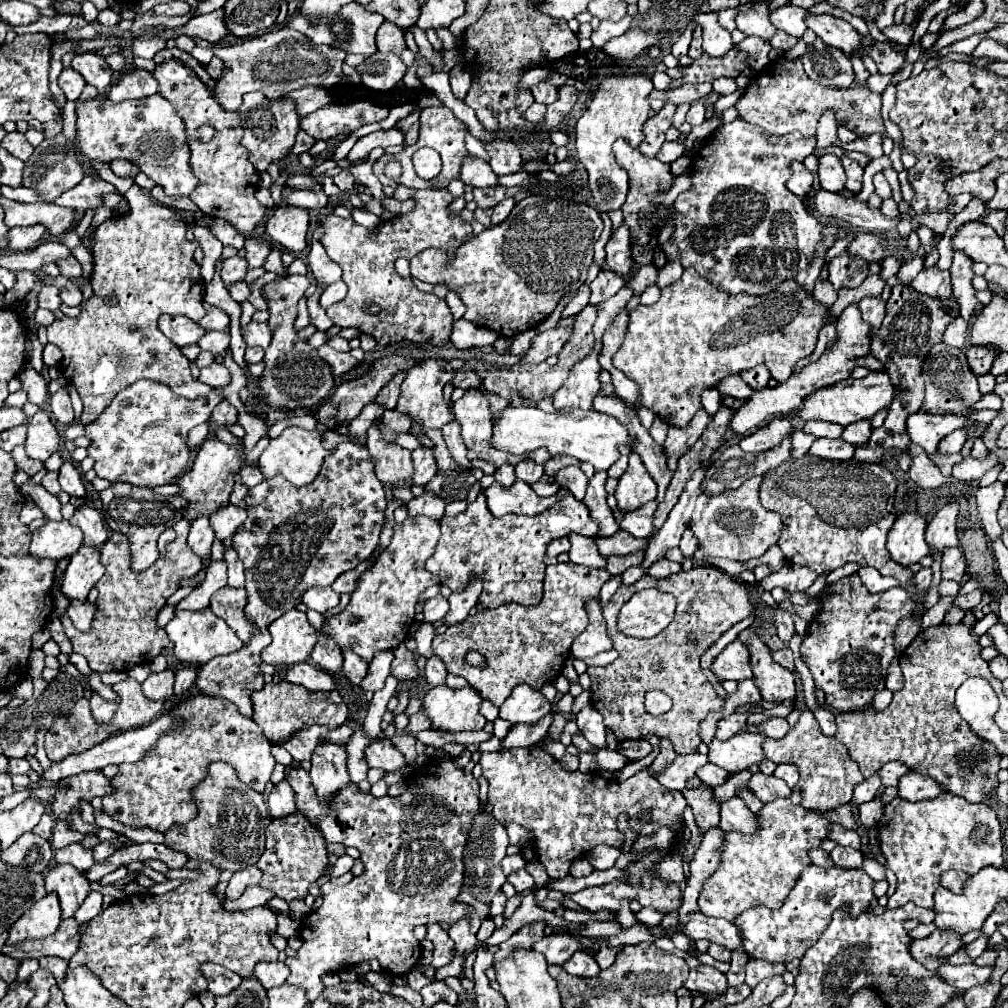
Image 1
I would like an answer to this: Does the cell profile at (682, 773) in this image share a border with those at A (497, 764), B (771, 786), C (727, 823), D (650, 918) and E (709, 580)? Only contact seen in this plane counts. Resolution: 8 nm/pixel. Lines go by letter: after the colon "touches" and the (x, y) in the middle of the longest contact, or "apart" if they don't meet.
A: touches (664, 771)
B: apart
C: apart
D: apart
E: touches (687, 754)

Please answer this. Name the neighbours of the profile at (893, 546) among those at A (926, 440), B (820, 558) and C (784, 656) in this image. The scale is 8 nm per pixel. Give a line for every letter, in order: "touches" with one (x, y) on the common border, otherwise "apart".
A: apart
B: touches (888, 550)
C: apart

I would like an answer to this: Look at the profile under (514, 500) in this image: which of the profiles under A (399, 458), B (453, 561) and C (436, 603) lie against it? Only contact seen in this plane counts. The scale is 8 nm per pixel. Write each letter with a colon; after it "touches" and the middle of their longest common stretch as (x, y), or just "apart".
A: apart
B: touches (516, 513)
C: apart

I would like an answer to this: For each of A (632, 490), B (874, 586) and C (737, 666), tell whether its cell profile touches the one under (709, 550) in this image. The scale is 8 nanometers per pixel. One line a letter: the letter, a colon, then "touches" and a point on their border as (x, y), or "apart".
A: apart
B: apart
C: apart

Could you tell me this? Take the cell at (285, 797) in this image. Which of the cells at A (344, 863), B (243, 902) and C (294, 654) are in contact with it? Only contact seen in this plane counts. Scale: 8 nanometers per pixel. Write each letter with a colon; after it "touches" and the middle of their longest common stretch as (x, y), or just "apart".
A: apart
B: apart
C: apart

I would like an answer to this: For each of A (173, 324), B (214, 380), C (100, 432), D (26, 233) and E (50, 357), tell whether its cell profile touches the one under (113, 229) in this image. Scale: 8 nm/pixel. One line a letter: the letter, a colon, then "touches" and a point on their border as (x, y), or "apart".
A: touches (167, 336)
B: touches (205, 383)
C: touches (150, 380)
D: apart
E: touches (58, 348)

